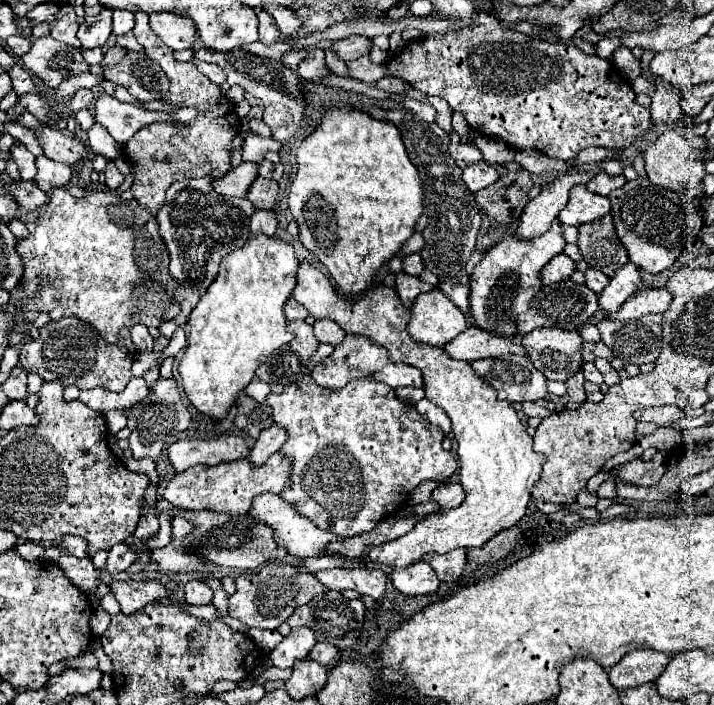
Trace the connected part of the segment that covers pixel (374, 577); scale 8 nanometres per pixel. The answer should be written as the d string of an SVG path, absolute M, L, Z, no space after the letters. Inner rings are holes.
M331 568L315 574L331 590L355 590L359 596L381 600L385 596L385 574L377 568Z

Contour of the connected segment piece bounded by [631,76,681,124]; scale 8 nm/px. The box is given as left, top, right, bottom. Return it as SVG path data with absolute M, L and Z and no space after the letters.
M639 76L633 84L635 92L643 92L651 96L651 122L653 124L671 124L681 116L681 94L671 84L657 78L657 84L653 86L647 78Z

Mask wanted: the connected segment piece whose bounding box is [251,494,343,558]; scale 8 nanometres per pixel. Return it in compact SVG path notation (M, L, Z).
M261 494L261 496L257 496L253 500L251 516L255 516L259 522L265 522L267 526L271 526L275 530L275 542L279 546L287 548L289 554L299 556L299 558L325 556L331 542L343 540L343 536L335 536L333 532L323 532L321 528L315 528L315 524L311 524L311 520L307 520L305 516L299 516L299 512L295 512L295 508L277 494Z

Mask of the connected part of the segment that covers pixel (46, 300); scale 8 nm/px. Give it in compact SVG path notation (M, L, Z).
M59 188L51 192L49 204L45 204L39 218L25 226L29 236L17 242L17 252L25 266L21 286L39 310L47 310L53 320L69 314L79 316L93 324L107 344L115 344L121 328L135 324L157 328L161 322L173 320L179 314L179 302L175 300L179 282L169 276L169 252L159 236L159 222L137 200L123 200L113 190L87 192L83 198L73 198L67 188Z

